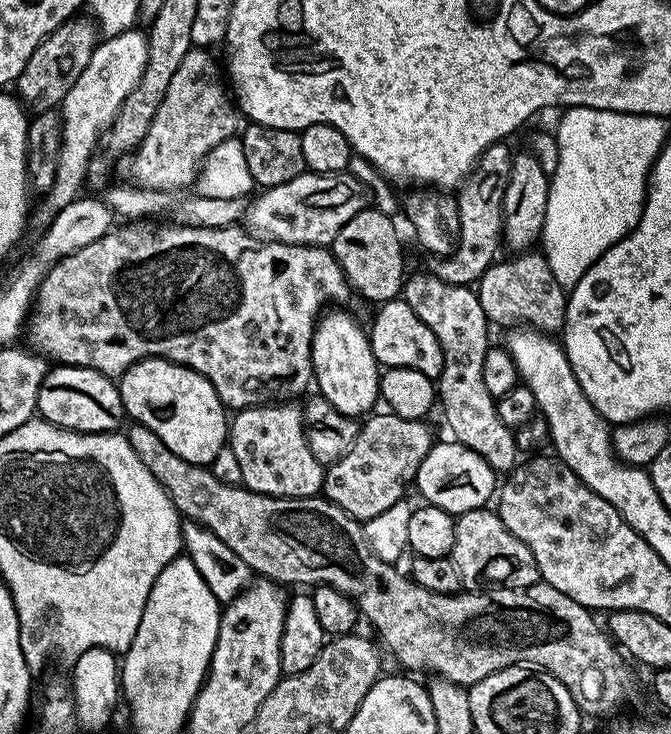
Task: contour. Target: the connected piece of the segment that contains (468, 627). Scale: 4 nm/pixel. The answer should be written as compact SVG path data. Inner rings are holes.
M135 422L129 423L127 428L126 435L134 454L138 454L138 462L142 462L142 466L154 474L184 520L192 520L218 534L218 538L222 538L222 542L226 542L226 546L230 546L230 550L234 550L234 554L238 554L238 558L242 558L242 562L246 562L246 566L250 566L257 577L274 580L281 586L325 584L349 596L360 609L361 617L376 627L381 640L379 643L385 649L388 647L400 659L404 667L401 669L420 674L416 672L425 668L432 672L428 674L435 674L441 680L471 686L503 668L535 666L558 678L558 682L570 690L574 702L585 717L608 716L627 698L632 688L629 661L622 655L611 635L601 625L601 629L596 625L592 617L595 615L574 602L574 598L566 598L562 590L554 590L554 586L541 582L529 588L496 586L491 591L461 590L452 596L434 594L415 584L405 573L403 576L396 564L384 564L382 558L378 558L378 554L374 554L368 545L361 521L347 516L341 508L325 500L323 495L302 498L267 496L243 486L218 482L211 467L191 464L186 462L186 458L178 458L178 454L170 451L166 442L154 434L154 430Z

